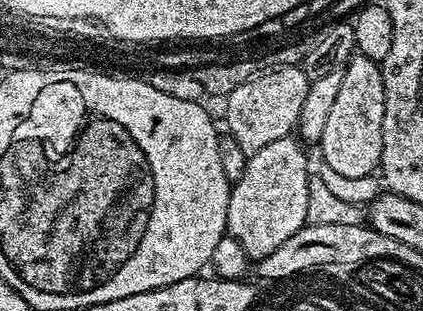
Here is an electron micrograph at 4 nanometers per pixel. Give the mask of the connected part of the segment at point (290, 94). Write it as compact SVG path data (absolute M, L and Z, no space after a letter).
M274 66L272 70L266 75L254 74L248 83L239 85L224 100L228 134L232 135L246 156L255 154L271 141L288 136L296 128L299 109L303 109L303 97L307 97L311 81L300 66Z

